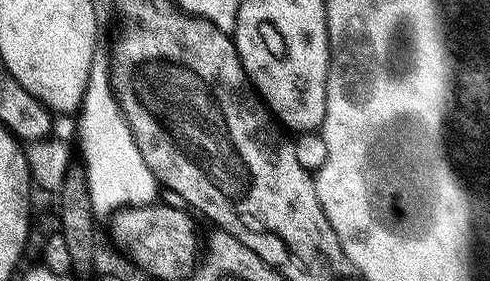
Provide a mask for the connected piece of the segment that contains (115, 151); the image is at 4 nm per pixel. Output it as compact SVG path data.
M97 53L88 65L88 84L84 90L84 102L78 112L80 118L80 129L76 135L80 138L80 155L84 176L88 182L88 192L92 208L97 216L111 216L120 210L121 207L144 207L147 203L157 202L158 184L154 173L142 161L138 145L134 141L134 133L130 133L130 125L122 113L122 109L116 103L116 94L112 92L112 77L108 73L110 59L107 54Z

